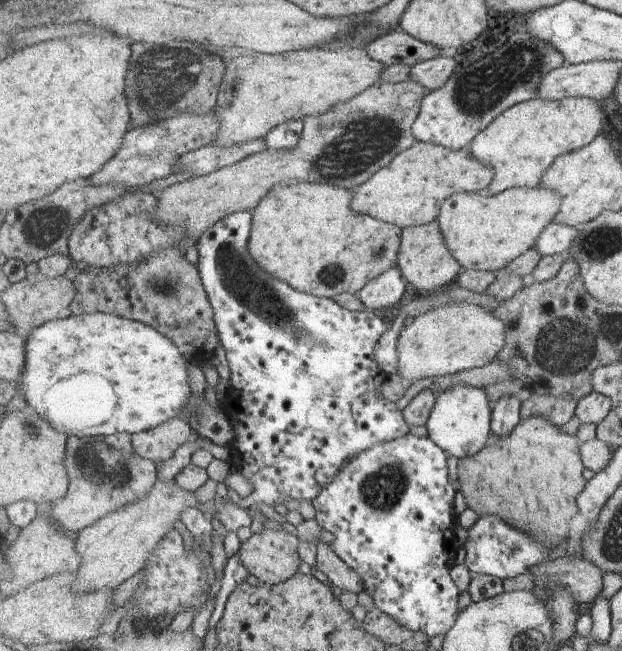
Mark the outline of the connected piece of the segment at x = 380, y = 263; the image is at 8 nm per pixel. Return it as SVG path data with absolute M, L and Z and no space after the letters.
M296 181L276 184L259 203L253 218L250 251L260 268L288 282L295 290L333 299L339 293L357 294L368 282L398 266L403 228L395 223L380 221L359 214L351 208L351 190L331 184Z

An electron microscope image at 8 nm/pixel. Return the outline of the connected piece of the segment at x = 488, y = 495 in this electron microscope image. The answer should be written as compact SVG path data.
M535 415L528 419L522 419L522 421L514 428L514 431L510 435L495 435L492 434L487 446L480 450L477 454L470 457L458 459L458 480L461 486L463 496L465 496L465 502L467 507L473 510L479 517L485 515L499 515L505 522L513 525L515 528L524 530L526 533L531 534L538 541L543 541L544 545L547 545L550 550L555 548L563 538L569 541L569 524L571 524L571 517L580 512L578 507L578 496L586 489L587 482L585 481L585 465L582 459L582 453L580 446L582 441L577 438L576 435L569 434L564 430L561 430L558 424L551 422L548 417L541 415Z

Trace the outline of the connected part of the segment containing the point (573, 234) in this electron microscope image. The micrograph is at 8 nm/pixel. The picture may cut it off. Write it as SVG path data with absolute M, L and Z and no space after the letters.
M551 223L542 233L535 248L543 257L549 255L568 255L573 243L578 239L580 230L565 223Z

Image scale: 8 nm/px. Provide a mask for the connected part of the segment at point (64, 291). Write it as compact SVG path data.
M39 270L37 273L27 274L22 281L13 283L5 291L1 300L7 305L8 311L10 312L10 319L12 320L13 326L15 326L16 332L29 336L33 329L37 329L38 326L45 325L46 322L69 318L73 315L74 312L70 306L75 300L77 294L78 290L73 280L69 280L69 278L66 278L65 275L52 279Z

